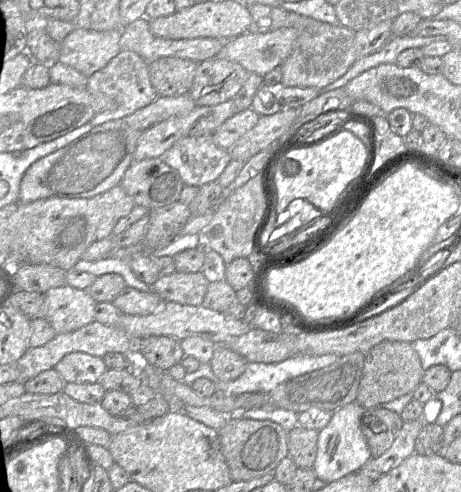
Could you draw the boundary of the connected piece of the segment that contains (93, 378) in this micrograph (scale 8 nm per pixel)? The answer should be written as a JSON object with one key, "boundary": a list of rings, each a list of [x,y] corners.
{"boundary":[[[83,352],[65,355],[53,368],[66,383],[97,383],[107,370],[103,358]]]}

